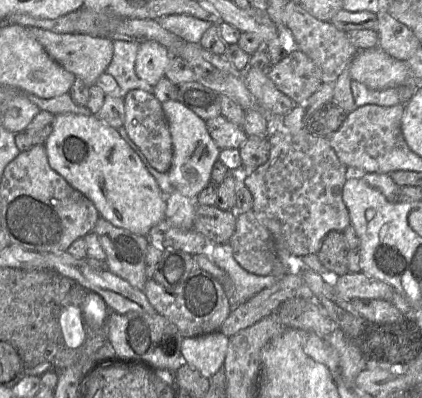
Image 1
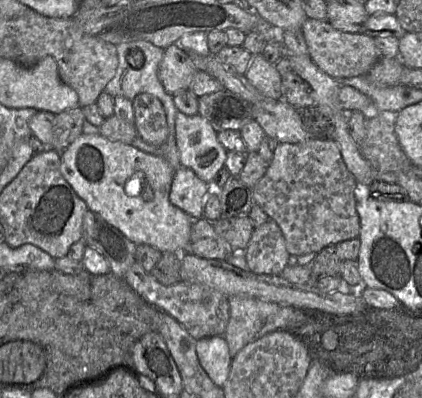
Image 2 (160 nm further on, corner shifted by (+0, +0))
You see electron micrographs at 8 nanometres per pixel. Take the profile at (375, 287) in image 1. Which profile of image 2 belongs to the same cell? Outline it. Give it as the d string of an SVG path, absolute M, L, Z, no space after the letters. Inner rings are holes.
M234 295L227 297L227 300L229 304L229 319L223 337L228 344L231 357L234 357L250 342L272 331L290 331L293 327L299 327L302 325L306 316L305 311L301 309L291 306L282 306L248 296Z

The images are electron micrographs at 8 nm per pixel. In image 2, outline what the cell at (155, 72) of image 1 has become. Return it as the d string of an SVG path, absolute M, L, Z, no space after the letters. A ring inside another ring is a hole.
M171 45L165 49L158 78L165 91L174 96L181 90L189 89L197 71L186 52L177 45Z

